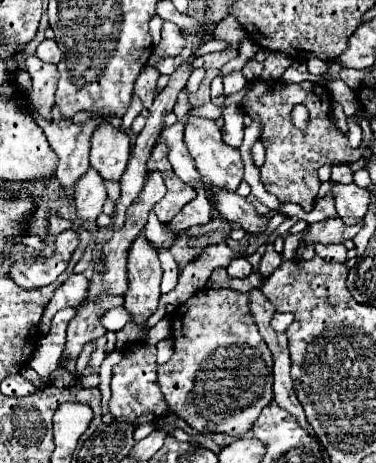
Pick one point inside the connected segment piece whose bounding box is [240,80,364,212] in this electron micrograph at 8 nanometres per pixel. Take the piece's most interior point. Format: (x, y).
(293, 156)

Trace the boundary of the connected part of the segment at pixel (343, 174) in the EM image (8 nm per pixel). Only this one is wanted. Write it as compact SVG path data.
M348 164L332 166L332 182L352 184L352 170L350 170L350 166L348 166Z

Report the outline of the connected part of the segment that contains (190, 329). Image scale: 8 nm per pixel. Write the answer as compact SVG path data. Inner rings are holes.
M212 288L200 290L198 294L194 294L190 300L186 300L182 306L178 306L172 312L172 338L174 338L174 354L166 364L158 366L158 384L162 388L162 394L164 394L166 404L170 406L170 410L198 432L204 432L204 434L222 432L222 434L228 434L228 436L246 436L250 432L252 424L256 422L258 414L262 412L262 408L272 402L272 354L270 354L264 338L258 332L254 316L250 314L248 294L242 294L238 290L212 290Z

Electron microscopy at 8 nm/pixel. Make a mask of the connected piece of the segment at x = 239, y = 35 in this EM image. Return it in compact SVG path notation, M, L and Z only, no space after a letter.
M226 16L224 22L214 28L214 34L216 34L216 36L214 36L216 40L226 40L232 50L238 50L240 42L242 42L244 36L246 36L244 28L242 28L232 16Z

